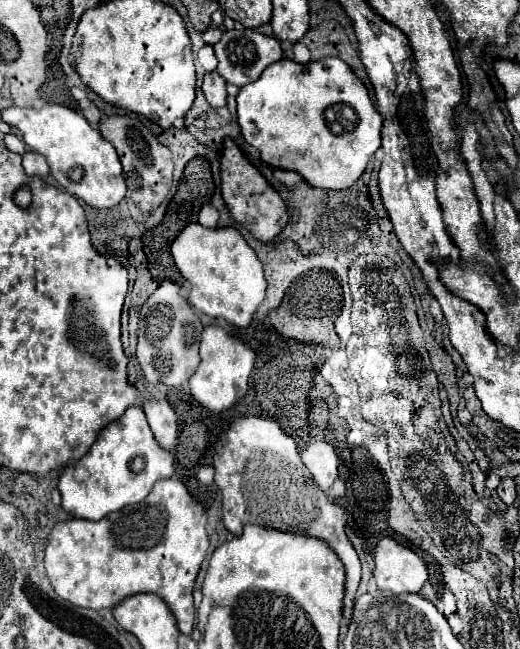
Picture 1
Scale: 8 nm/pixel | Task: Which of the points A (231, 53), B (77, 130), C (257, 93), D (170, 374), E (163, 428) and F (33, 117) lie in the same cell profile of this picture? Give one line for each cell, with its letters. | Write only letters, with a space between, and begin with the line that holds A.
A
B F
C
D
E

